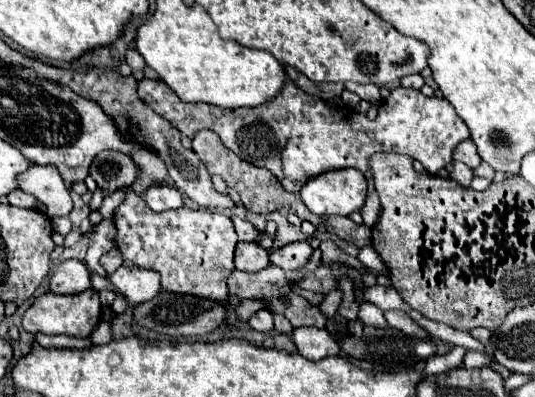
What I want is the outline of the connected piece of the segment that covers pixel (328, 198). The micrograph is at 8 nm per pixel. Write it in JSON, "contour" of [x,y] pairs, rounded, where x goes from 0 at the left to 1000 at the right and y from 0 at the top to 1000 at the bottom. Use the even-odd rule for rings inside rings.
{"contour":[[[617,428],[583,448],[561,494],[591,544],[654,544],[680,519],[684,448],[669,428]]]}

